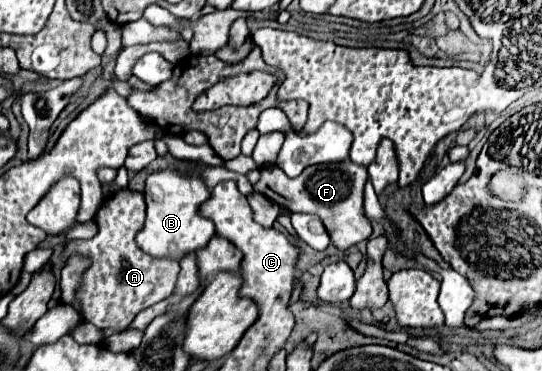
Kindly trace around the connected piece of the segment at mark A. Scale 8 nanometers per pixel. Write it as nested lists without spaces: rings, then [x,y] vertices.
[[[129,187],[119,189],[115,195],[103,201],[101,209],[95,215],[95,223],[99,227],[97,235],[93,239],[79,239],[79,241],[67,241],[63,249],[63,261],[67,263],[71,255],[81,255],[91,261],[91,265],[81,275],[81,285],[75,293],[77,301],[81,303],[81,317],[87,323],[93,323],[97,329],[127,329],[137,313],[141,309],[151,307],[153,303],[165,299],[171,295],[177,275],[179,275],[179,263],[177,261],[161,261],[155,257],[149,257],[147,253],[141,253],[135,245],[135,233],[141,229],[145,219],[145,199],[139,191],[131,191]]]

